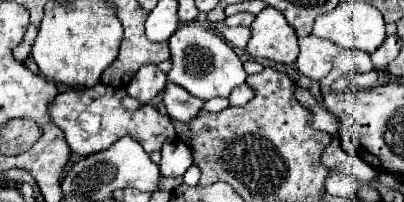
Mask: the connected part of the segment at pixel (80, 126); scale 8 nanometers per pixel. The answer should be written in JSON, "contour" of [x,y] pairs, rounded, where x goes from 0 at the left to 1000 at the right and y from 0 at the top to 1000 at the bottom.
{"contour":[[[240,411],[225,441],[220,431],[166,441],[141,470],[141,500],[121,530],[121,559],[131,609],[156,639],[176,748],[200,777],[270,738],[304,668],[334,678],[369,767],[379,748],[394,748],[403,708],[438,698],[433,629],[418,579],[389,559],[379,520],[354,520],[344,550],[319,550],[300,520],[304,480],[309,460],[290,460],[285,431],[255,411]]]}

